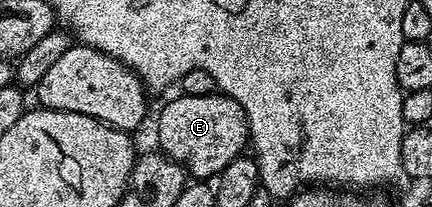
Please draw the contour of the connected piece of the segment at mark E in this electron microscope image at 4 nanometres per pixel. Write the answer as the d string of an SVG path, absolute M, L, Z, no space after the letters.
M180 94L177 97L177 100L170 101L161 110L160 117L156 120L156 136L160 139L159 151L169 156L174 162L181 164L189 177L200 182L211 181L219 177L220 171L230 166L230 162L234 162L234 158L238 158L249 147L248 115L242 110L242 106L238 106L238 102L234 102L234 98L223 94L211 96Z

